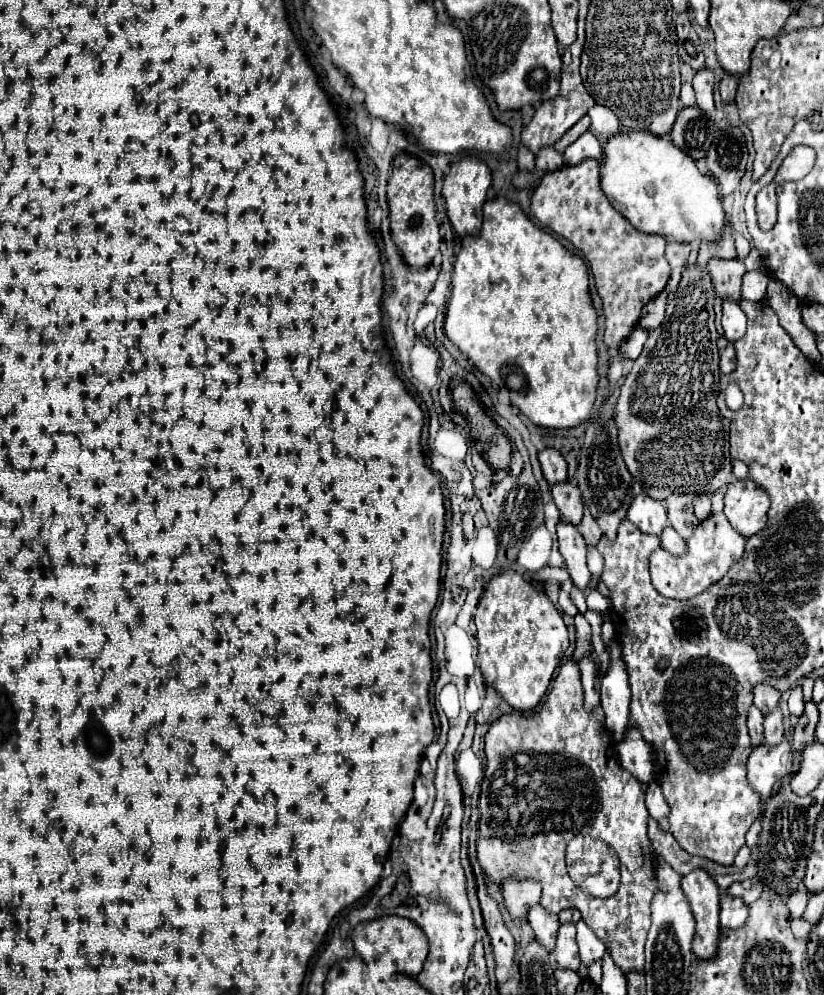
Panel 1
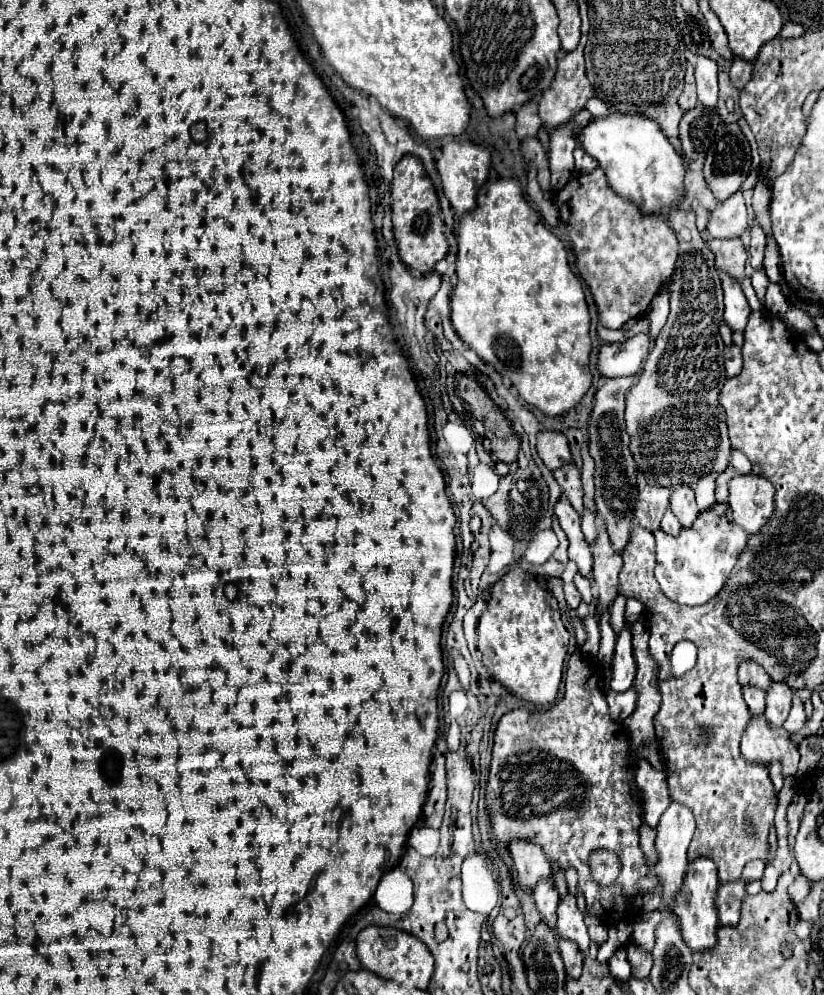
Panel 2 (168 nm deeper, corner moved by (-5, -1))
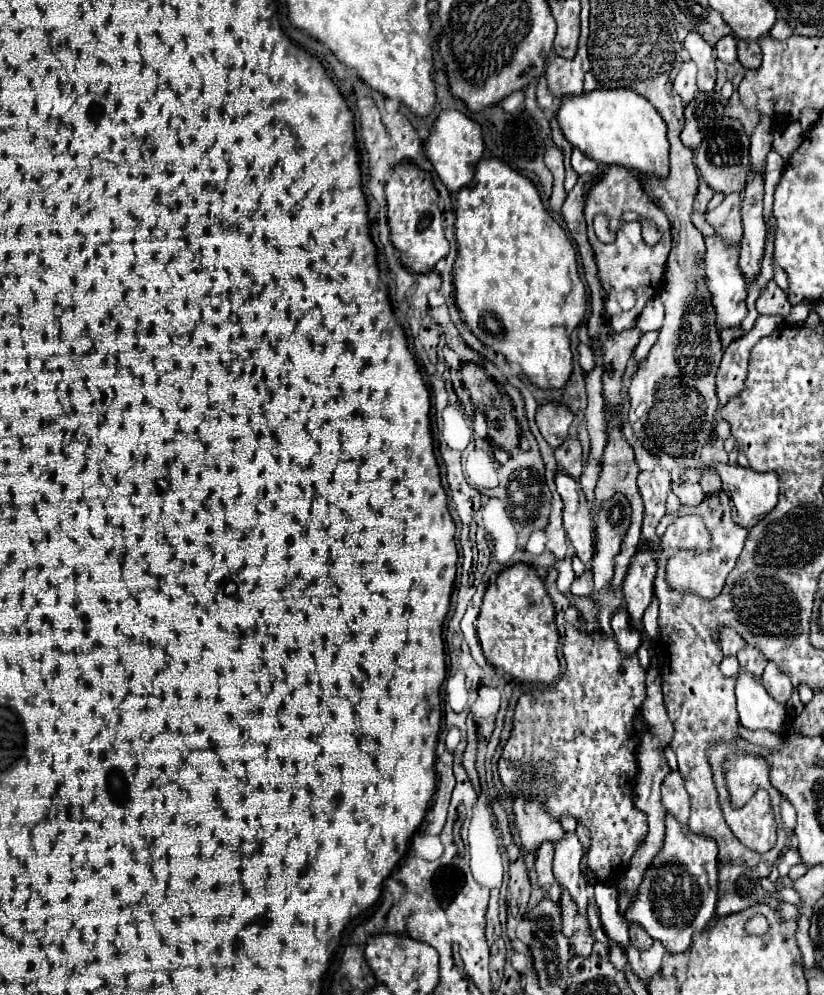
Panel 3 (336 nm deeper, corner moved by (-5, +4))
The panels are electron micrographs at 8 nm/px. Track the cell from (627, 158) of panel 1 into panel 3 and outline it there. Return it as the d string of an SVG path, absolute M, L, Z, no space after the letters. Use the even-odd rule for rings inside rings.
M597 88L579 96L565 96L557 108L557 122L571 146L599 164L625 166L637 174L667 176L667 126L653 104L629 88Z

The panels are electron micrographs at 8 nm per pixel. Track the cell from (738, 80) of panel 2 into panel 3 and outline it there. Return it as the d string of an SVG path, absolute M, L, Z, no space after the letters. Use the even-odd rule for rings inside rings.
M737 40L737 56L739 62L749 68L749 70L757 70L761 64L761 48L759 42L751 42L751 40Z

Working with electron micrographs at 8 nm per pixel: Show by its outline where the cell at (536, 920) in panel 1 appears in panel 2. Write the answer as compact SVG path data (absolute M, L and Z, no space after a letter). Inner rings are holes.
M553 879L543 881L543 885L537 885L537 889L533 889L533 897L535 897L535 905L541 913L543 923L549 929L557 929L557 905L559 905L559 895L555 889Z

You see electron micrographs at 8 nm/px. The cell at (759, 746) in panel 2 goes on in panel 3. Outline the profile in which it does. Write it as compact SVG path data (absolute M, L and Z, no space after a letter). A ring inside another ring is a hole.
M739 670L735 684L739 720L747 730L781 732L789 724L787 708L773 700L765 686L747 670Z

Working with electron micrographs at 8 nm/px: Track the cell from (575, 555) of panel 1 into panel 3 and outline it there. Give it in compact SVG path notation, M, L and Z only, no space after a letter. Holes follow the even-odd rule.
M557 472L555 476L557 492L563 498L563 524L567 530L567 538L571 540L577 558L589 566L593 558L593 516L591 506L583 494L581 484L565 472Z

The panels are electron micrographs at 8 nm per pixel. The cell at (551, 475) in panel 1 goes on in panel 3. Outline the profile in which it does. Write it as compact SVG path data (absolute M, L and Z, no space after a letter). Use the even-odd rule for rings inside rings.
M555 402L541 404L537 408L537 414L535 414L535 420L537 420L537 426L539 426L543 438L553 448L563 444L563 440L569 434L569 426L571 426L573 418L575 416L567 406L555 404Z

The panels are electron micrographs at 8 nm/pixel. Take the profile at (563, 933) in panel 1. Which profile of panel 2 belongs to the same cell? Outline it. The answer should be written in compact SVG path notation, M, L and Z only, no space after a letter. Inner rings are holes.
M569 893L567 897L561 897L557 915L559 915L559 919L557 919L557 935L561 939L569 939L569 941L577 943L579 951L583 955L587 955L591 941L589 941L589 935L587 935L587 927L583 923L583 915L577 909L575 895Z

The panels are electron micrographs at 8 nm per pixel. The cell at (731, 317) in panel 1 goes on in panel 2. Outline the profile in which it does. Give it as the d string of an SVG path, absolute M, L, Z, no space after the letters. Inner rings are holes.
M721 273L721 281L723 281L723 291L725 291L725 323L733 331L743 331L751 315L749 301L737 281L733 281L731 277L725 277L723 273Z

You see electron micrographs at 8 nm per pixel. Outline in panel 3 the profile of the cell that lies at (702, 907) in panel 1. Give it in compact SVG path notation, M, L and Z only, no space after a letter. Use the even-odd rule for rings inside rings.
M675 816L665 818L665 840L659 854L649 864L637 896L629 904L625 918L637 922L659 940L667 952L685 952L691 948L693 934L709 924L717 904L717 844L707 836L693 834Z

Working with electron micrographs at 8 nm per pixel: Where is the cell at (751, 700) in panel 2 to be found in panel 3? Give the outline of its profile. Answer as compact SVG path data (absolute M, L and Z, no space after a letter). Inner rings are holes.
M743 646L739 652L737 652L737 660L741 664L741 668L749 668L749 672L755 672L757 678L761 678L761 672L767 664L767 658L763 656L761 650L757 650L755 646Z

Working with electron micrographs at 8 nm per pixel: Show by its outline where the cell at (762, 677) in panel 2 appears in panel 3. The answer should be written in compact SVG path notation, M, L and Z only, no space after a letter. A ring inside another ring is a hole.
M721 628L719 630L719 644L721 644L721 652L725 656L735 656L737 650L741 648L741 644L745 644L745 640L733 628Z

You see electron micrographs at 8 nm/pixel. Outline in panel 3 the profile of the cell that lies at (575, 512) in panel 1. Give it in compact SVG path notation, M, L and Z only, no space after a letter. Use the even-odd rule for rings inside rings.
M569 436L565 440L565 444L555 450L555 458L561 464L561 470L567 472L569 476L573 476L575 480L579 480L579 476L583 472L581 456L583 456L583 448L581 448L581 442L577 440L577 436Z

